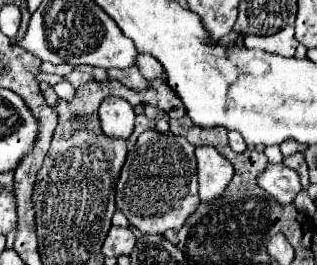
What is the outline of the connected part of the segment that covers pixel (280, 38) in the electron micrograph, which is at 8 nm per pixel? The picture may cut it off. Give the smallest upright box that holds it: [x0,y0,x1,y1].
[245,27,299,57]

